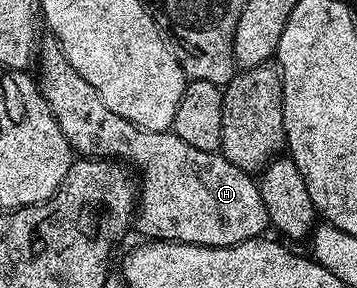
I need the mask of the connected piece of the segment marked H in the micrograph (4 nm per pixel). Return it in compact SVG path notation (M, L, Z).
M52 35L41 38L40 48L36 53L36 69L37 65L38 90L48 103L60 131L64 131L64 139L68 139L71 150L78 157L105 157L121 161L136 170L140 188L132 225L143 233L143 238L204 247L232 247L236 243L253 241L255 237L261 237L267 232L270 220L264 207L264 199L258 190L258 181L236 167L221 152L196 151L196 147L188 147L188 143L184 143L184 139L180 139L172 131L148 131L128 123L124 115L116 115L116 111L111 111L104 99L96 95L96 87L92 87L92 83L88 83L88 79L84 79L84 75L80 75L80 71L76 71L72 63L68 63L60 43Z

